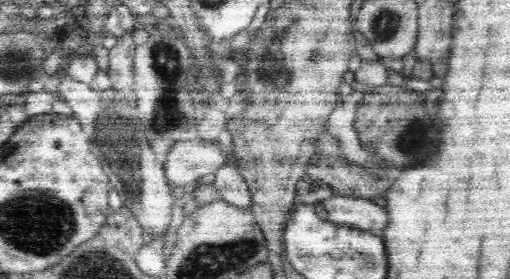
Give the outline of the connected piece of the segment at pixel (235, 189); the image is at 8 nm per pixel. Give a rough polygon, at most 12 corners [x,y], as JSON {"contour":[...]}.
{"contour":[[226,164],[214,186],[221,199],[251,208],[249,186],[238,166]]}

